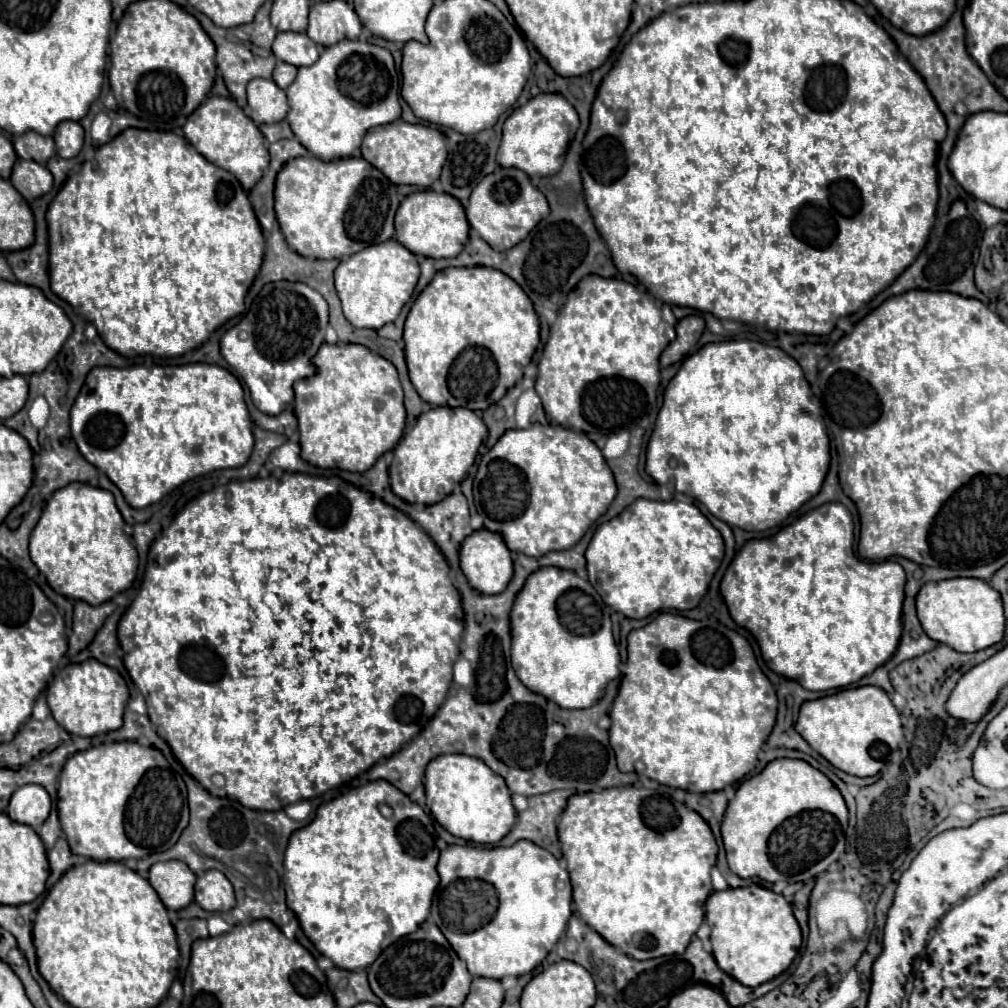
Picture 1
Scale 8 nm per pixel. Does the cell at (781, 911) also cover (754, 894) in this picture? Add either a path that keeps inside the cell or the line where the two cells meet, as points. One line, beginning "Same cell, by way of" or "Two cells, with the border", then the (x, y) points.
Same cell, by way of (766, 902)

